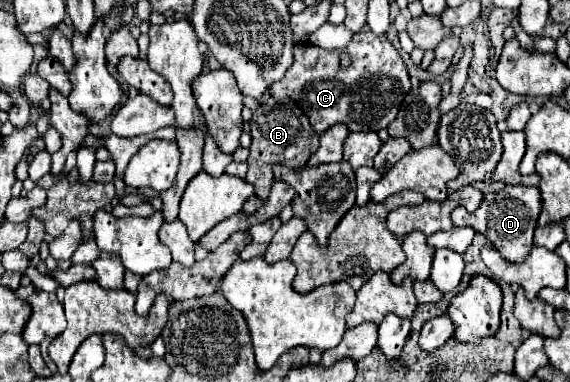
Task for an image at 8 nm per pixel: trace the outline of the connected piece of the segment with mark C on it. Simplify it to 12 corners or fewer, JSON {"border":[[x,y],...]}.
{"border":[[386,35],[302,43],[270,95],[318,135],[386,129],[410,91]]}

